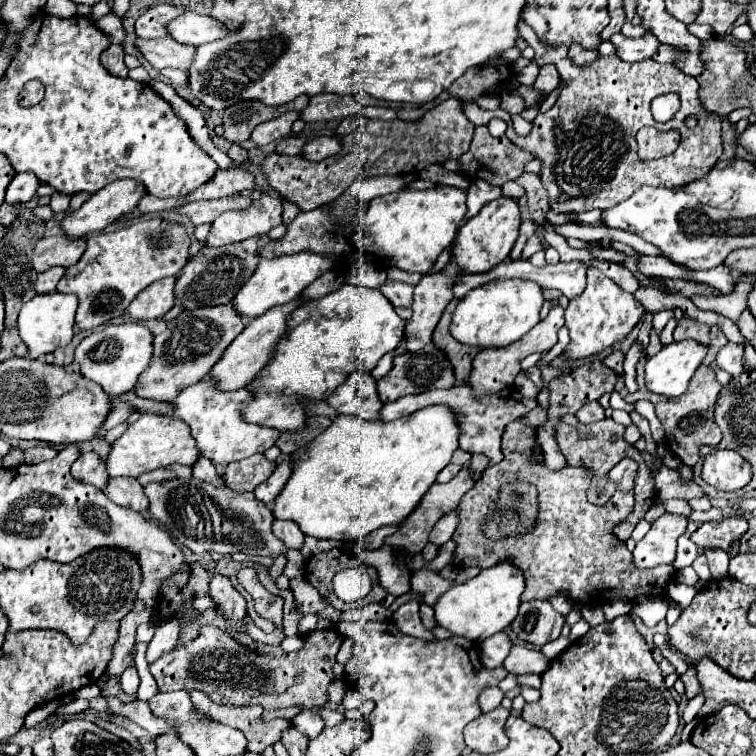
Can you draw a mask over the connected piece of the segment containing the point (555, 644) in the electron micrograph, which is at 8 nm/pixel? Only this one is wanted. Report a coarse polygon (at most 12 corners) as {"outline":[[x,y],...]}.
{"outline":[[556,638],[542,646],[540,652],[554,660],[566,646],[568,638]]}

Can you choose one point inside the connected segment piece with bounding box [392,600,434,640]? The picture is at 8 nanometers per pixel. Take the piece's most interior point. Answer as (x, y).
(406, 617)

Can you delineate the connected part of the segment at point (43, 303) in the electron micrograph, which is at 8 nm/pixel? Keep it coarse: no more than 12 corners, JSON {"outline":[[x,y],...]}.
{"outline":[[38,294],[18,330],[30,358],[70,344],[78,296]]}

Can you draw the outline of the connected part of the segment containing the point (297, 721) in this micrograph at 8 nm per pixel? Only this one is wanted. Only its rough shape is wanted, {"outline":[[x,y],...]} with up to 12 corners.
{"outline":[[316,708],[292,720],[308,740],[322,732],[324,722]]}

